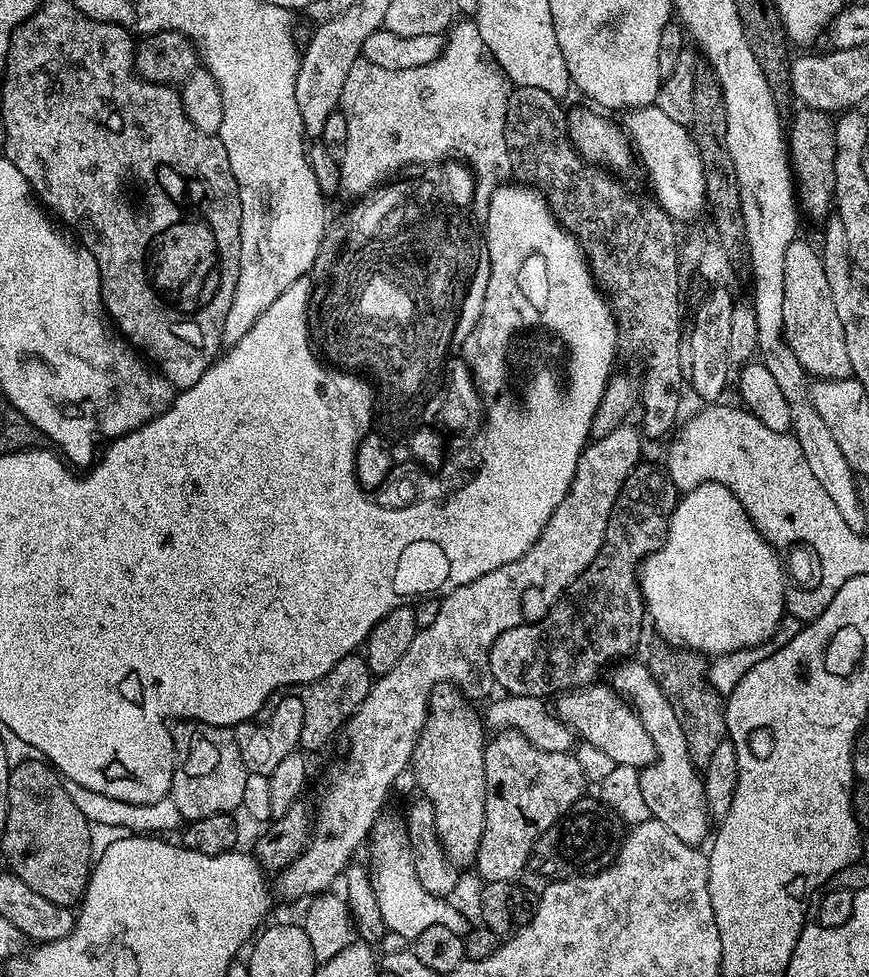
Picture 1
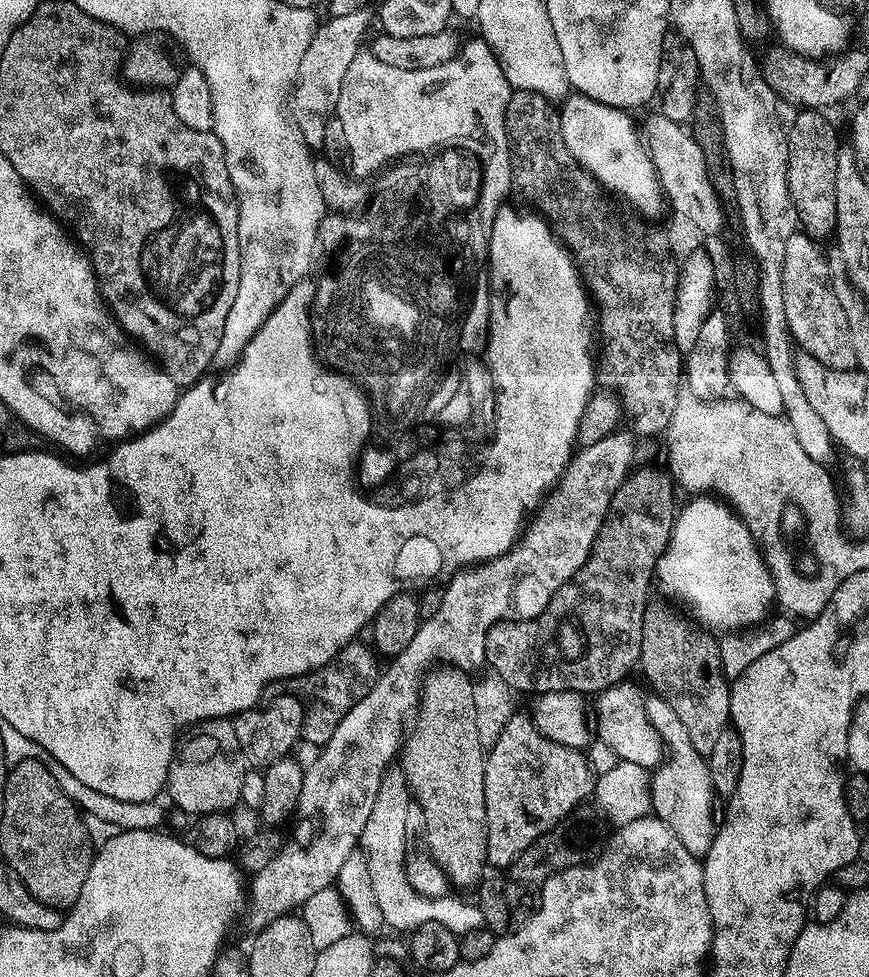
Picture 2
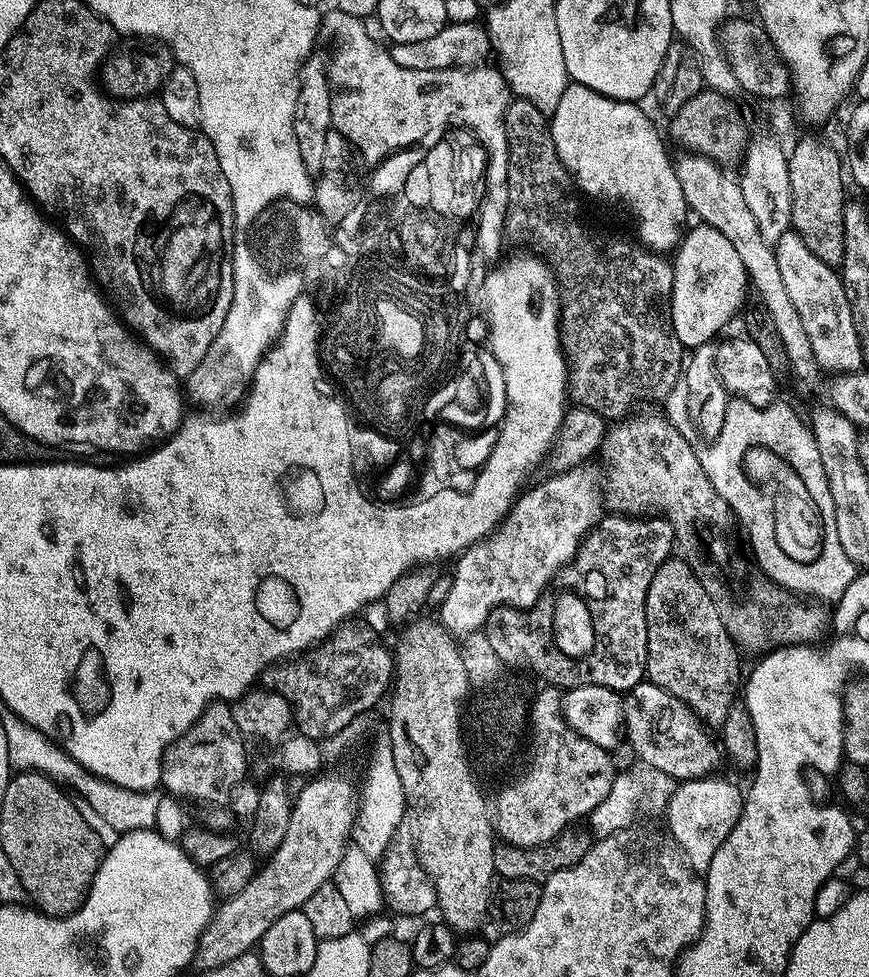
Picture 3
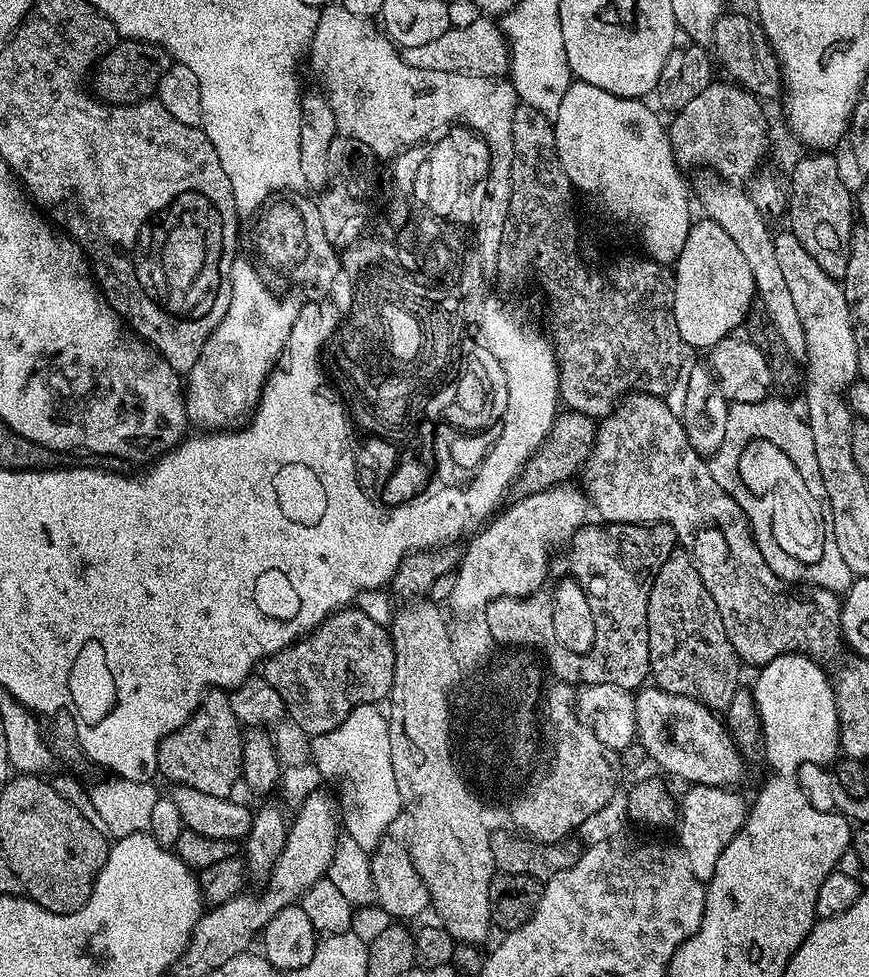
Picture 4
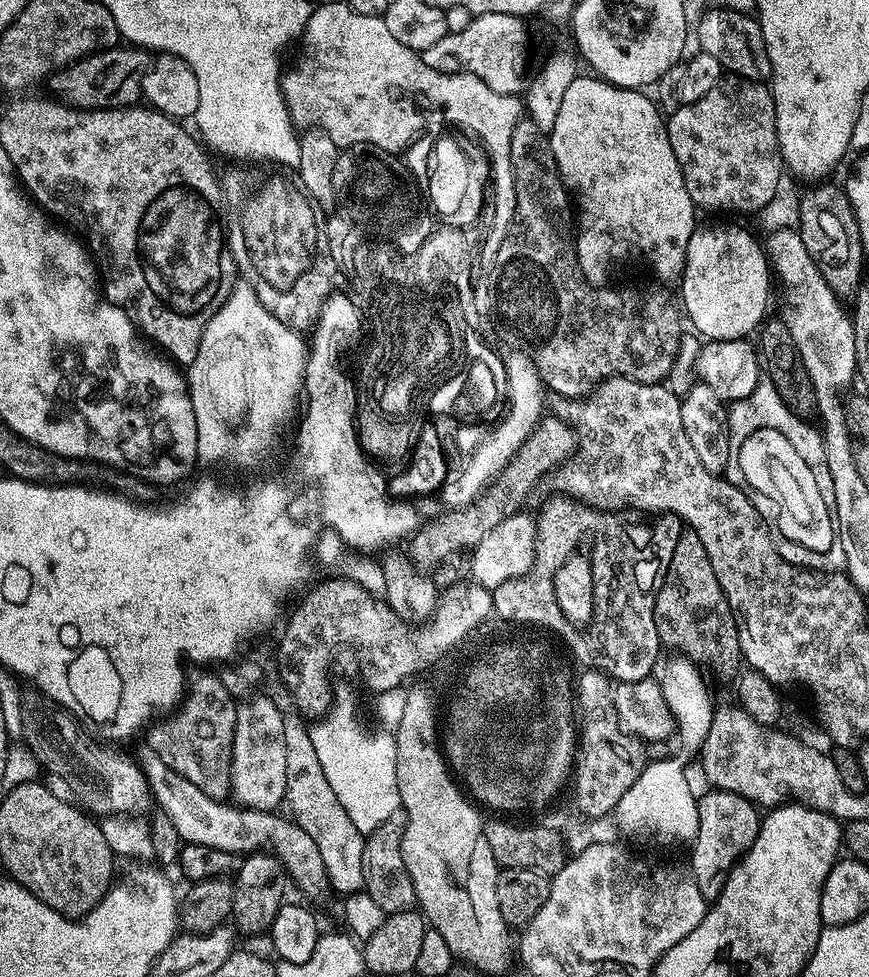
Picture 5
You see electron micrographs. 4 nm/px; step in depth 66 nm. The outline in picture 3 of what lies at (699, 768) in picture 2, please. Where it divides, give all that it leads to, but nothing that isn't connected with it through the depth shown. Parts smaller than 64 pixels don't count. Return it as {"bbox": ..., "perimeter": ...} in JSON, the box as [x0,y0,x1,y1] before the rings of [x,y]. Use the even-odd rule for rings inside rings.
{"bbox":[666,778,744,874],"perimeter":[[[697,778],[677,783],[672,796],[666,801],[667,831],[686,854],[692,869],[701,874],[707,873],[714,854],[718,854],[718,846],[722,846],[730,830],[734,830],[740,817],[740,810],[744,805],[741,789],[736,789],[728,780],[712,779]]]}

